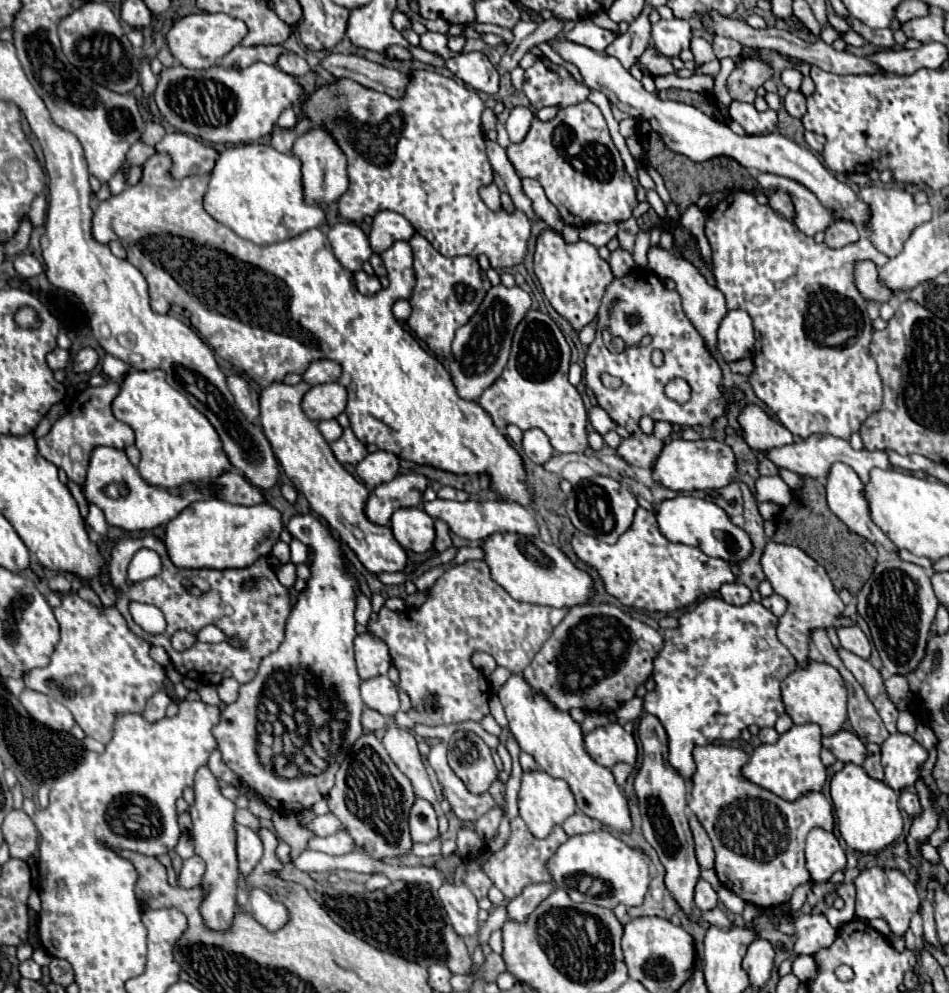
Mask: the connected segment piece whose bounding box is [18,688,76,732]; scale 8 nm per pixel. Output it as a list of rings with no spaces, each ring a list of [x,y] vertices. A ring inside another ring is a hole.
[[[24,688],[22,694],[18,696],[18,700],[22,702],[22,706],[28,710],[28,714],[34,720],[46,724],[52,730],[68,732],[76,724],[70,710],[66,706],[62,706],[60,702],[56,702],[54,698],[48,698],[46,694]]]

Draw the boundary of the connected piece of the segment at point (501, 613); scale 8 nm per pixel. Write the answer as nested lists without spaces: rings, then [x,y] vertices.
[[[468,560],[448,568],[430,588],[428,600],[418,610],[392,612],[382,606],[378,620],[370,620],[366,628],[388,644],[392,664],[400,674],[400,690],[412,700],[408,714],[400,712],[394,716],[396,724],[410,730],[414,724],[442,726],[462,724],[466,720],[480,722],[480,718],[488,714],[492,688],[482,672],[472,666],[472,652],[486,652],[494,656],[500,666],[520,674],[566,612],[568,608],[514,600],[492,580],[484,560]]]

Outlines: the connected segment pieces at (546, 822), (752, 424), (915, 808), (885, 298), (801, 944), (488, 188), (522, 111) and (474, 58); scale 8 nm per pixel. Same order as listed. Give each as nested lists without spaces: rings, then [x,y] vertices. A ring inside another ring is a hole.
[[[542,770],[538,772],[526,772],[522,778],[522,788],[518,792],[518,806],[520,806],[520,816],[526,822],[528,830],[536,836],[536,838],[546,838],[554,826],[562,824],[568,816],[572,816],[578,806],[574,800],[574,794],[570,790],[570,786],[564,780],[558,780]]]
[[[746,406],[740,414],[740,428],[744,432],[744,440],[752,450],[768,452],[778,446],[794,444],[792,432],[788,432],[784,426],[780,426],[774,418],[770,418],[762,408],[758,406]]]
[[[904,790],[904,792],[900,794],[898,804],[900,804],[900,808],[906,810],[910,816],[920,814],[920,810],[922,810],[922,808],[920,808],[920,800],[918,800],[918,796],[916,796],[914,792],[910,792],[910,790]]]
[[[870,260],[854,264],[854,284],[864,300],[872,300],[872,302],[882,304],[882,302],[890,302],[894,296],[898,296],[898,292],[890,290],[888,286],[884,286],[880,282],[878,268]]]
[[[800,914],[796,918],[796,946],[794,946],[794,956],[786,962],[780,964],[780,976],[788,974],[792,970],[792,960],[796,956],[802,956],[802,954],[814,954],[822,948],[830,948],[832,942],[836,940],[838,936],[838,930],[832,928],[826,920],[824,914]]]
[[[486,184],[480,188],[480,198],[486,202],[488,208],[492,210],[498,210],[502,204],[500,204],[500,190],[496,188],[496,184]]]
[[[516,106],[512,108],[508,120],[506,120],[506,130],[511,143],[518,143],[524,140],[524,136],[530,130],[530,124],[534,120],[534,114],[526,106]]]
[[[468,52],[468,54],[460,54],[456,58],[450,58],[446,62],[446,68],[456,78],[460,78],[464,84],[472,86],[474,90],[486,92],[490,96],[494,96],[500,88],[498,70],[480,52]]]

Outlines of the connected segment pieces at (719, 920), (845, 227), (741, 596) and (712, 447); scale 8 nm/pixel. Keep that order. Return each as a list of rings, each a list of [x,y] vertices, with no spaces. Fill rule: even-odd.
[[[714,908],[714,910],[708,910],[702,914],[702,920],[706,920],[710,926],[716,926],[720,930],[730,930],[732,926],[728,924],[728,918],[726,914],[720,910],[720,908]]]
[[[838,220],[838,222],[834,222],[834,224],[826,230],[824,244],[826,244],[828,248],[842,248],[842,246],[854,244],[854,242],[858,242],[858,240],[860,240],[858,228],[856,228],[852,222]]]
[[[738,582],[724,584],[720,588],[720,594],[722,594],[722,598],[728,604],[734,604],[734,606],[742,606],[742,604],[748,604],[750,602],[750,590],[744,584],[738,584]]]
[[[682,438],[670,440],[668,444],[664,444],[654,468],[654,478],[662,482],[666,488],[676,492],[718,490],[728,486],[734,480],[734,476],[736,476],[736,456],[726,442],[718,440],[696,440],[696,442],[688,442]]]

